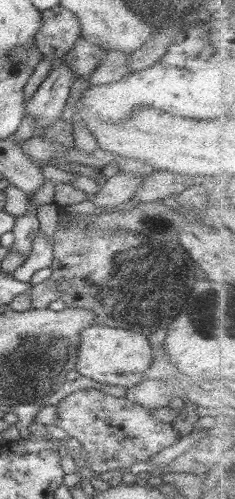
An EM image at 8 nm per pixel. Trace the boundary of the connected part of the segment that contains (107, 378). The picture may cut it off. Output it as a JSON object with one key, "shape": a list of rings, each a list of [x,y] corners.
{"shape":[[[95,323],[80,332],[77,365],[75,370],[86,378],[108,385],[133,385],[146,380],[146,371],[154,360],[152,342],[149,337],[132,330],[99,326]]]}

